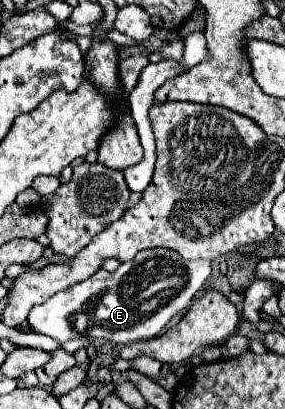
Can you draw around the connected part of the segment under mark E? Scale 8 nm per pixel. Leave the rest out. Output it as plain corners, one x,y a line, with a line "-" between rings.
147,248
133,260
121,262
115,272
97,270
83,282
53,294
43,304
31,308
29,330
67,342
81,336
105,338
115,344
133,344
161,334
167,322
183,312
211,274
209,260
183,260
175,250

